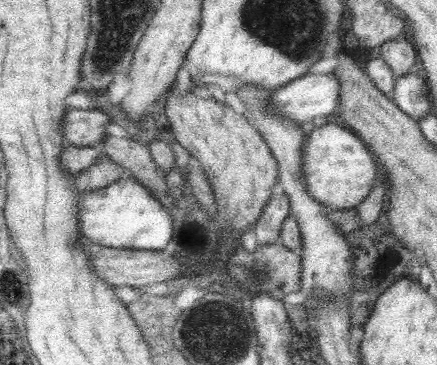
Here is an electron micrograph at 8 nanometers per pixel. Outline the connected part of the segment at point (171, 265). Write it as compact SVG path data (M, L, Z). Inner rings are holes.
M82 239L80 248L88 254L88 260L92 264L92 270L98 278L112 287L128 285L128 287L144 287L152 283L166 282L167 280L180 275L182 267L178 263L178 257L164 258L161 250L158 251L140 251L140 250L117 250L109 247L89 243Z

